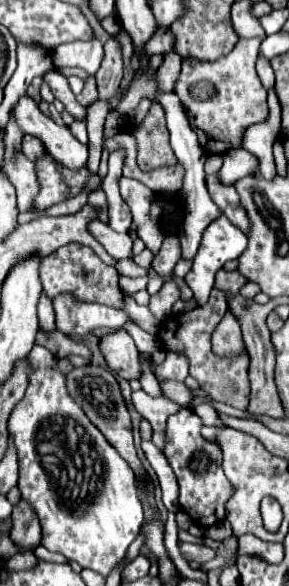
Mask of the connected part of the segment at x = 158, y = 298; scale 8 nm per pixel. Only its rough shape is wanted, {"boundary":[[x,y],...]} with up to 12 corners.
{"boundary":[[174,281],[150,297],[148,309],[158,321],[170,317],[172,305],[180,299]]}

